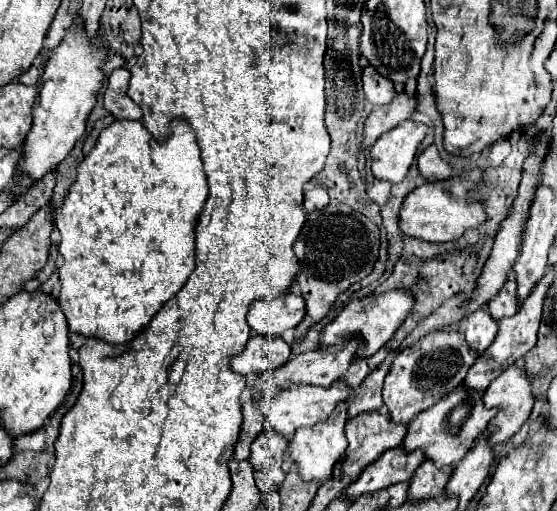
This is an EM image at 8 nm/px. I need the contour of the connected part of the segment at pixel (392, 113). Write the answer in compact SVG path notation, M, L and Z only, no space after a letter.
M396 93L396 97L384 105L374 109L366 121L364 121L364 133L362 133L362 149L368 149L376 139L402 123L404 119L410 119L410 115L416 111L416 97L408 97L406 93Z

